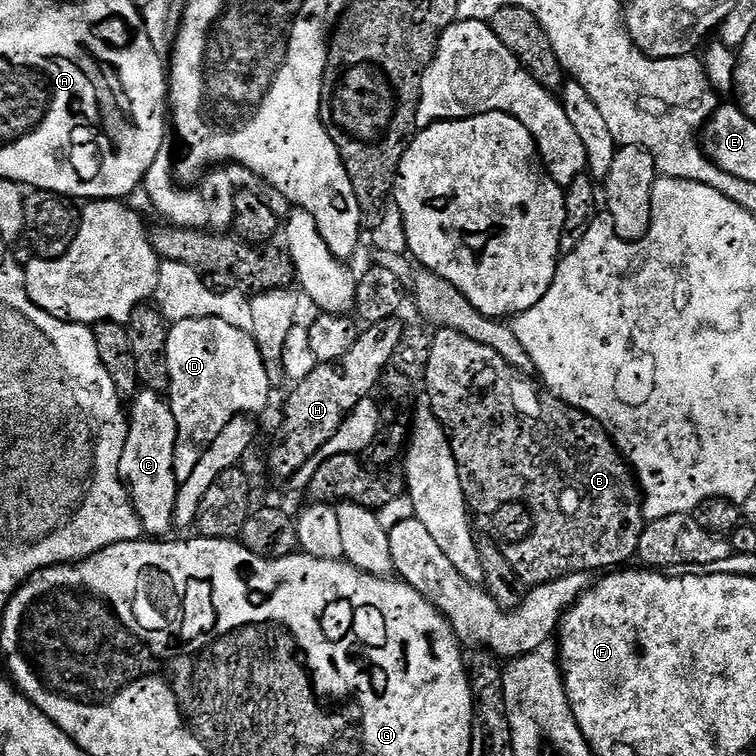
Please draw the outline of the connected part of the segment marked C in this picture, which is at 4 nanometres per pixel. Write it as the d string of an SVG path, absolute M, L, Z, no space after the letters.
M145 388L132 398L128 417L127 438L122 458L119 459L119 476L128 490L145 533L152 538L162 538L169 529L173 529L173 510L179 488L173 472L177 422L167 399L161 393Z

